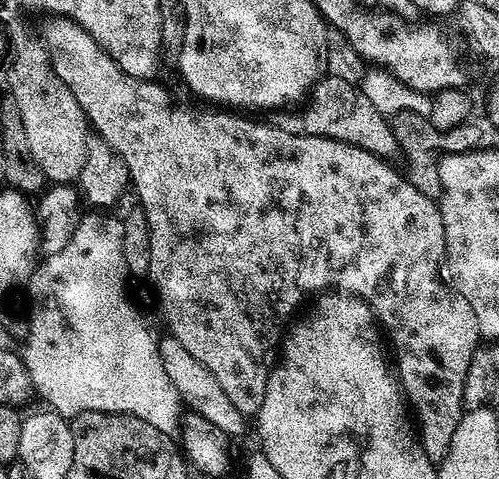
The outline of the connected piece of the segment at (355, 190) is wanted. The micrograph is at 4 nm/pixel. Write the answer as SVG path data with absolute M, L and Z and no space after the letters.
M57 16L49 18L48 21L44 33L42 32L42 40L48 48L52 69L58 79L62 79L70 95L78 99L78 107L82 107L82 111L88 116L89 126L114 152L120 154L128 168L128 179L134 193L136 189L136 197L140 200L137 202L144 211L150 235L150 271L147 280L156 284L160 309L164 312L165 323L168 324L167 332L174 339L178 339L178 343L182 343L182 347L186 347L186 351L190 351L190 355L194 355L194 359L198 359L198 363L202 363L202 367L206 367L206 371L210 371L214 379L218 379L230 403L234 403L234 407L238 407L238 411L242 411L245 418L252 419L259 414L262 399L266 399L268 374L271 373L272 366L277 364L278 346L285 336L286 326L293 320L292 312L300 301L300 289L305 289L312 293L311 295L319 294L329 287L336 291L343 290L353 297L362 298L371 307L379 328L386 334L387 340L388 337L392 340L392 349L396 352L394 369L398 374L398 384L414 414L420 445L433 463L443 461L450 451L450 439L454 439L454 431L458 431L458 423L466 412L466 371L482 338L480 324L474 311L470 311L470 303L466 303L462 295L452 292L440 277L445 251L444 224L439 204L422 195L422 191L418 191L418 187L414 187L401 170L399 173L398 170L391 169L388 166L391 164L385 158L370 155L370 151L362 151L362 147L325 137L306 137L291 128L288 130L279 129L276 125L259 125L248 118L251 116L241 115L236 111L221 111L216 107L195 109L192 105L172 105L171 95L162 86L155 85L155 80L141 79L122 71L122 67L114 63L110 54L77 21Z

